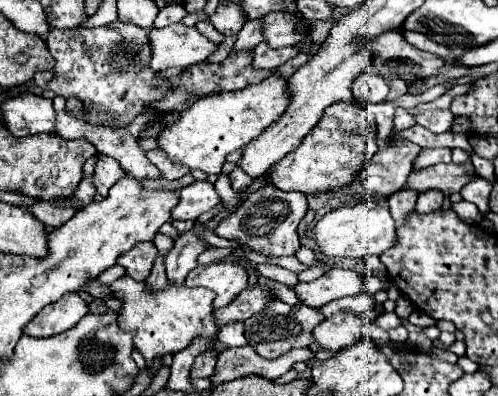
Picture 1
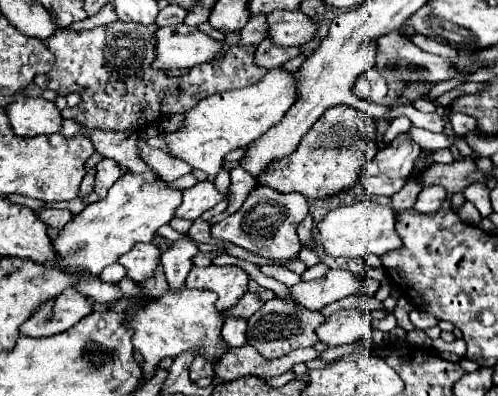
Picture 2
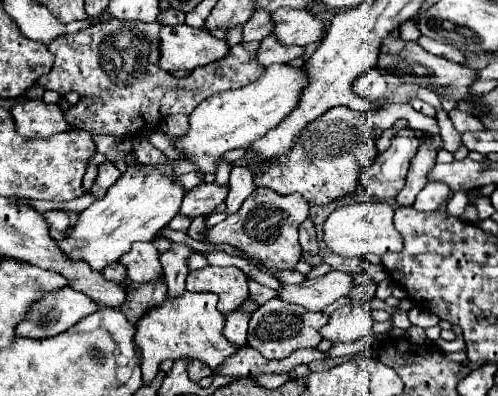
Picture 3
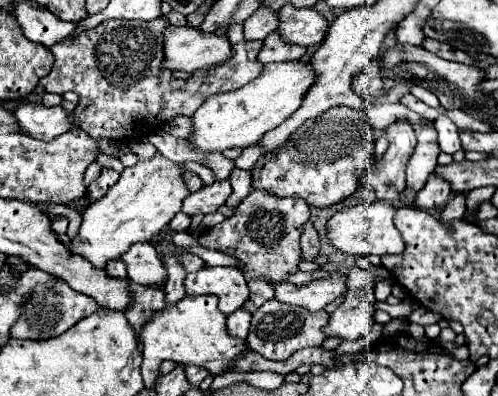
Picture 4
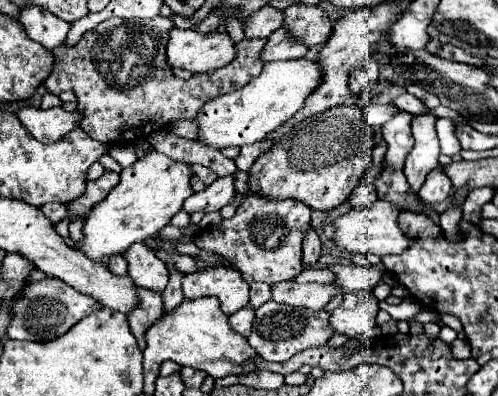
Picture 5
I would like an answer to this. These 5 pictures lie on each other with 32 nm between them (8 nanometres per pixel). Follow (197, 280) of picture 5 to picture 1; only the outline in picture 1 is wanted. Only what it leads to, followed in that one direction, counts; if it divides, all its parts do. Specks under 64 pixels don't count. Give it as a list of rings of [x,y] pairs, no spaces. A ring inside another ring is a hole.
[[[210,264],[210,266],[196,266],[188,276],[186,282],[190,288],[204,286],[216,292],[214,308],[224,308],[234,298],[248,288],[248,272],[240,264]]]

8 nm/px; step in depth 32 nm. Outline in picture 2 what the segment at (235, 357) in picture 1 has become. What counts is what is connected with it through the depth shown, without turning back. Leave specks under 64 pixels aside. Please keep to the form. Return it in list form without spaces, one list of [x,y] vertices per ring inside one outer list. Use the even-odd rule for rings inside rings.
[[[242,346],[242,348],[232,348],[228,354],[224,354],[220,364],[214,366],[214,372],[216,372],[216,378],[222,378],[222,380],[234,380],[242,376],[266,378],[266,376],[280,376],[284,372],[290,372],[294,364],[310,362],[314,358],[320,358],[320,354],[314,348],[290,352],[280,360],[266,360],[260,356],[256,348]]]

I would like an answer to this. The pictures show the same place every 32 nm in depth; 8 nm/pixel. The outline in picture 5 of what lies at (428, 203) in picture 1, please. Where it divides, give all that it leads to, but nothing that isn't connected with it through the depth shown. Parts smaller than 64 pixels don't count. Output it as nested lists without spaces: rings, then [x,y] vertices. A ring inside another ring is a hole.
[[[438,164],[434,170],[428,172],[426,182],[424,182],[422,188],[418,190],[418,194],[420,194],[420,198],[424,200],[424,204],[428,204],[428,206],[438,206],[440,202],[444,202],[444,200],[448,198],[450,188],[452,188],[452,182],[450,182],[450,178],[446,176],[444,166]]]

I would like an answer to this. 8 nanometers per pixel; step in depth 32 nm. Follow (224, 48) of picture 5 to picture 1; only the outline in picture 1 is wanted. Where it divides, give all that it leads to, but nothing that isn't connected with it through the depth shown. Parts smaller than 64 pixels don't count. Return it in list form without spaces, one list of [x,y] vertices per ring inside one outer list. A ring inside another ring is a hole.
[[[172,24],[152,30],[152,70],[162,72],[168,68],[188,68],[208,60],[218,44],[202,36],[196,28]]]

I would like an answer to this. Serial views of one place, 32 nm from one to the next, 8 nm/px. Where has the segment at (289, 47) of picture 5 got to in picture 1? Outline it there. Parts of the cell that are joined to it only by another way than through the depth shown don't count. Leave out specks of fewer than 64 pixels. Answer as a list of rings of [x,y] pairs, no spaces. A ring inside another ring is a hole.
[[[258,44],[254,48],[254,68],[268,68],[274,70],[280,64],[292,60],[300,50],[298,48],[270,48],[268,44]]]

